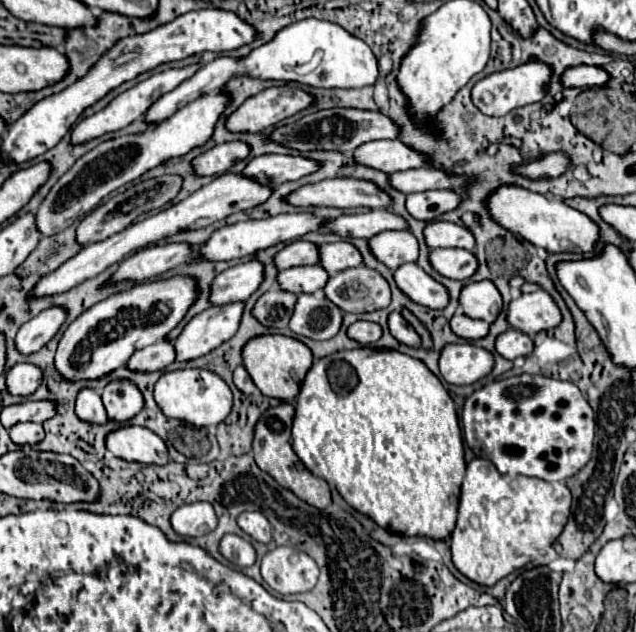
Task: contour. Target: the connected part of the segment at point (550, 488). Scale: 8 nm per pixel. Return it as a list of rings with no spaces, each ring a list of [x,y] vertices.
[[[473,459],[461,485],[457,525],[451,533],[451,555],[455,567],[479,585],[495,585],[505,575],[541,557],[561,535],[571,493],[565,483],[535,477],[501,475],[491,461]]]

